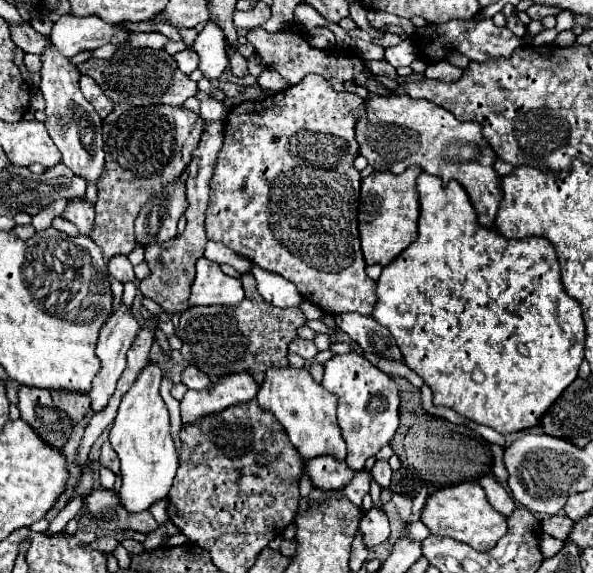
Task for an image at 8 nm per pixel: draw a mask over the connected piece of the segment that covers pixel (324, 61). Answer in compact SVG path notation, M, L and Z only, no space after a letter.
M257 27L257 29L251 29L251 31L247 33L247 41L253 43L255 53L261 55L263 63L265 63L267 67L279 71L291 85L299 83L307 73L315 73L315 75L323 75L323 77L333 85L335 91L343 91L343 83L345 83L345 81L353 81L353 83L357 83L357 85L369 87L369 91L371 91L371 93L377 93L377 95L379 95L379 93L381 93L381 95L383 95L383 93L385 93L385 95L391 93L391 91L387 91L385 87L381 87L381 85L377 83L375 75L365 67L363 59L359 59L357 55L347 53L347 55L335 57L331 51L313 49L313 47L307 45L307 41L303 39L303 35L297 33L297 31L293 31L293 29L283 29L283 31L277 31L277 33L267 33L267 31L263 31L261 27Z

